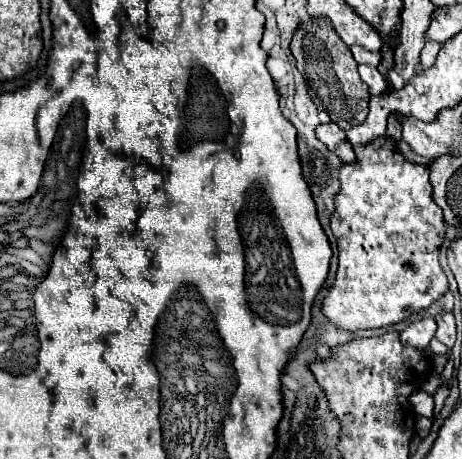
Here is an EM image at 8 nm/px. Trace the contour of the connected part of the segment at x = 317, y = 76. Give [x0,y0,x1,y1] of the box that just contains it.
[289,18,369,130]

